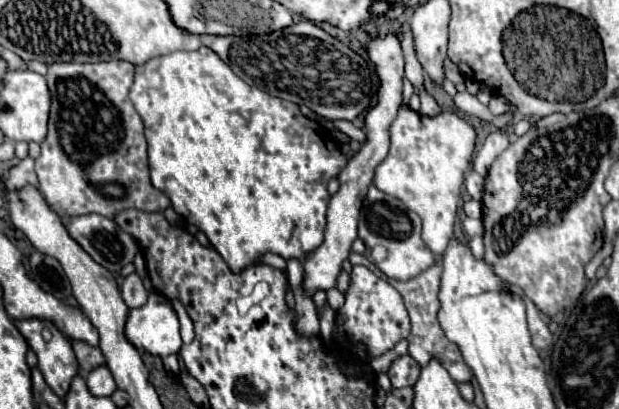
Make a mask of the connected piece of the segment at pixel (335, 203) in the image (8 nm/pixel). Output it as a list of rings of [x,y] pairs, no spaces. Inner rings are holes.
[[[374,32],[366,46],[368,58],[376,66],[376,74],[380,80],[378,86],[378,102],[374,108],[370,108],[364,116],[364,130],[366,130],[366,142],[360,146],[360,150],[348,160],[344,170],[338,174],[340,190],[330,198],[328,204],[328,216],[326,216],[326,232],[324,242],[304,260],[304,290],[312,296],[318,288],[328,290],[336,286],[336,276],[342,270],[342,262],[348,258],[352,250],[352,242],[358,238],[356,226],[358,226],[358,214],[362,208],[362,200],[366,198],[368,186],[372,184],[376,166],[386,158],[390,150],[390,122],[394,122],[400,106],[402,106],[402,78],[404,78],[404,56],[400,48],[400,40],[396,34],[380,36]]]

